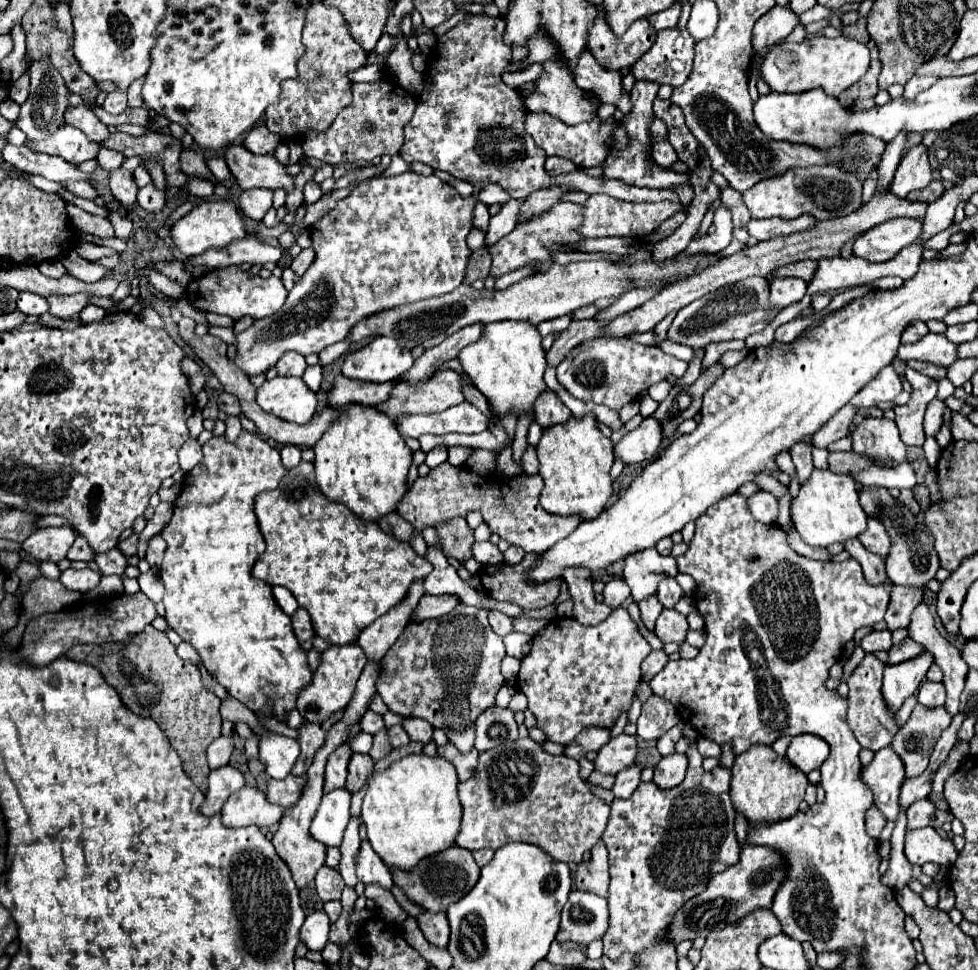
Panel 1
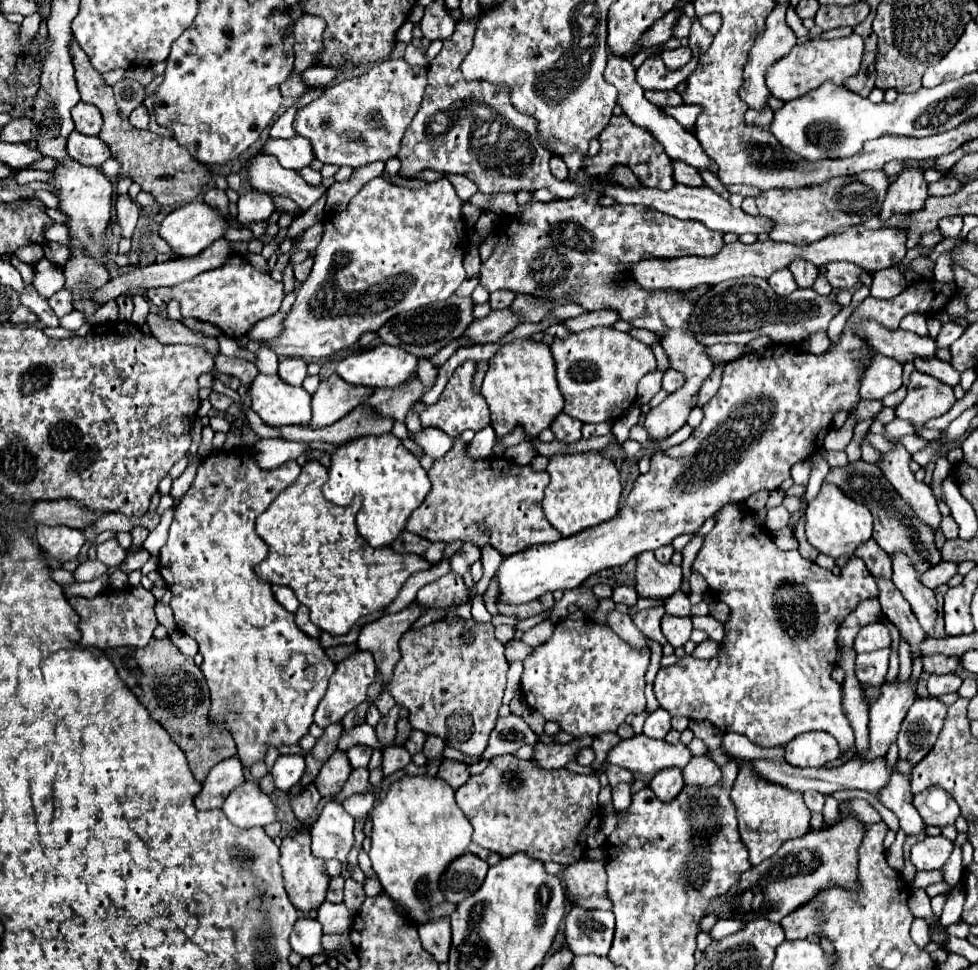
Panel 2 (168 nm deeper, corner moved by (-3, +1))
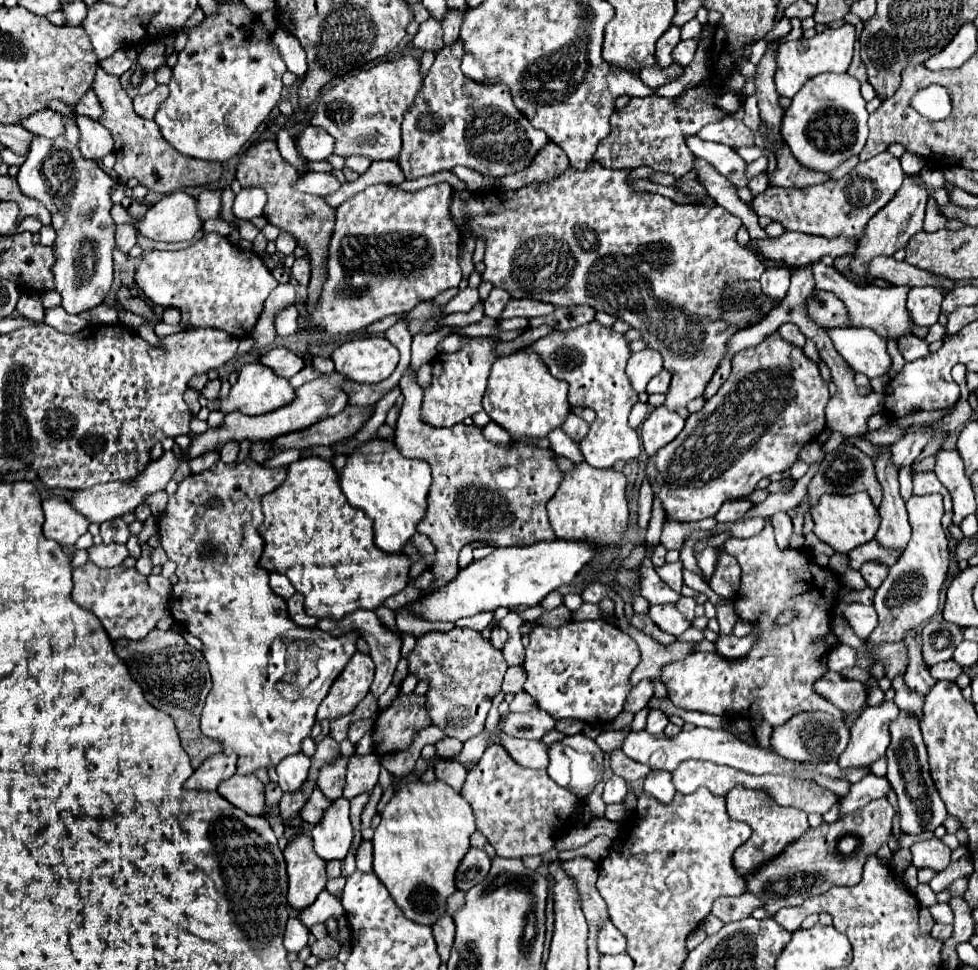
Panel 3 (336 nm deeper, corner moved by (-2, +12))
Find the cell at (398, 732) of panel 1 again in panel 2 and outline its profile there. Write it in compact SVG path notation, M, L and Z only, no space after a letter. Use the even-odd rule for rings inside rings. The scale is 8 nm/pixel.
M414 730L408 738L408 742L404 744L404 748L410 752L410 754L418 754L422 752L422 746L424 746L424 740L426 740L426 734L420 732L420 730Z

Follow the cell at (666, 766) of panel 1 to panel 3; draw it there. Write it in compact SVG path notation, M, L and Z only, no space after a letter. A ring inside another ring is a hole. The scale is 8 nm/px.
M651 771L645 779L645 791L657 797L661 803L671 803L675 795L673 777L667 771Z

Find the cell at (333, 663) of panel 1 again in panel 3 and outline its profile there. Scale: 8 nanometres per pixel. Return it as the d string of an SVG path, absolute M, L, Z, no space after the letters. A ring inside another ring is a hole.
M355 653L341 675L331 685L331 691L321 701L317 711L317 721L321 719L337 719L341 715L347 715L355 709L355 705L369 693L369 687L373 683L375 665L371 655L367 653Z

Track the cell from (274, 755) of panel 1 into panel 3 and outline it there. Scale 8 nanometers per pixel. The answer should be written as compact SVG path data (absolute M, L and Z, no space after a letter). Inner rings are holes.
M305 753L287 755L277 763L277 775L279 775L279 787L283 791L295 791L305 781L309 771L309 757Z

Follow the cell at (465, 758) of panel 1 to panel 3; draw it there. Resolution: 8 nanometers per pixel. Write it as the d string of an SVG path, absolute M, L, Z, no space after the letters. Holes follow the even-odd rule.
M439 761L435 765L435 775L443 781L447 781L453 789L461 789L463 781L465 781L465 775L467 775L467 769L461 765L461 763L455 763L455 761Z

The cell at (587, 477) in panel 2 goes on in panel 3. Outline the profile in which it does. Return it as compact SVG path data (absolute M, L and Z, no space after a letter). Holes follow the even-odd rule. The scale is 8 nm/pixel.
M585 461L575 463L571 471L563 473L561 485L547 503L547 511L555 537L593 541L599 547L595 559L609 563L615 557L615 549L619 547L629 517L625 499L625 475L615 471L613 467L597 469Z

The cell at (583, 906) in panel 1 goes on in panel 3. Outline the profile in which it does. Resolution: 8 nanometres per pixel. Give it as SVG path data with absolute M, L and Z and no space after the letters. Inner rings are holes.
M609 919L599 921L597 949L599 949L599 953L621 953L621 951L625 951L625 937L617 931L617 927Z

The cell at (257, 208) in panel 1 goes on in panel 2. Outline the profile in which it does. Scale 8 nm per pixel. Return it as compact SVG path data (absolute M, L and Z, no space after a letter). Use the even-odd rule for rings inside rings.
M246 192L238 200L238 222L244 226L264 222L274 212L272 198L262 192Z

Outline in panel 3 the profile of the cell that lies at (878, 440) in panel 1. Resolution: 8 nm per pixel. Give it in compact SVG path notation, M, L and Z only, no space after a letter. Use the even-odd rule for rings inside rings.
M911 495L909 501L905 501L905 505L909 513L909 523L913 527L913 535L903 557L889 569L887 579L877 589L873 605L879 615L879 625L867 637L867 645L871 645L871 649L883 643L901 641L909 629L919 627L937 611L939 589L949 567L947 537L941 525L941 517L945 513L941 495Z

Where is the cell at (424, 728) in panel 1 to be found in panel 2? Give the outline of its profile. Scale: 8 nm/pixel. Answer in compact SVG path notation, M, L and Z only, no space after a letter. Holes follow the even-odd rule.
M428 736L426 744L424 744L424 754L426 754L426 758L442 758L444 748L446 748L444 740L440 740L438 736Z

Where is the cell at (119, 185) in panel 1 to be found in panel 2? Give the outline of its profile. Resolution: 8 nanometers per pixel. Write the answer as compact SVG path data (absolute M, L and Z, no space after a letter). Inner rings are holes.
M128 194L118 196L116 218L118 218L118 224L122 228L122 238L132 238L136 222L138 222L138 204Z

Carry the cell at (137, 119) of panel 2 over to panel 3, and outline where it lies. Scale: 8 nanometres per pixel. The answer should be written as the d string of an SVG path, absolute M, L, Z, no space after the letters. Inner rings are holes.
M157 85L151 93L147 95L139 95L133 99L133 105L135 105L135 113L141 115L143 119L153 119L155 115L155 109L159 107L161 101L165 101L169 95L169 89L167 85Z

